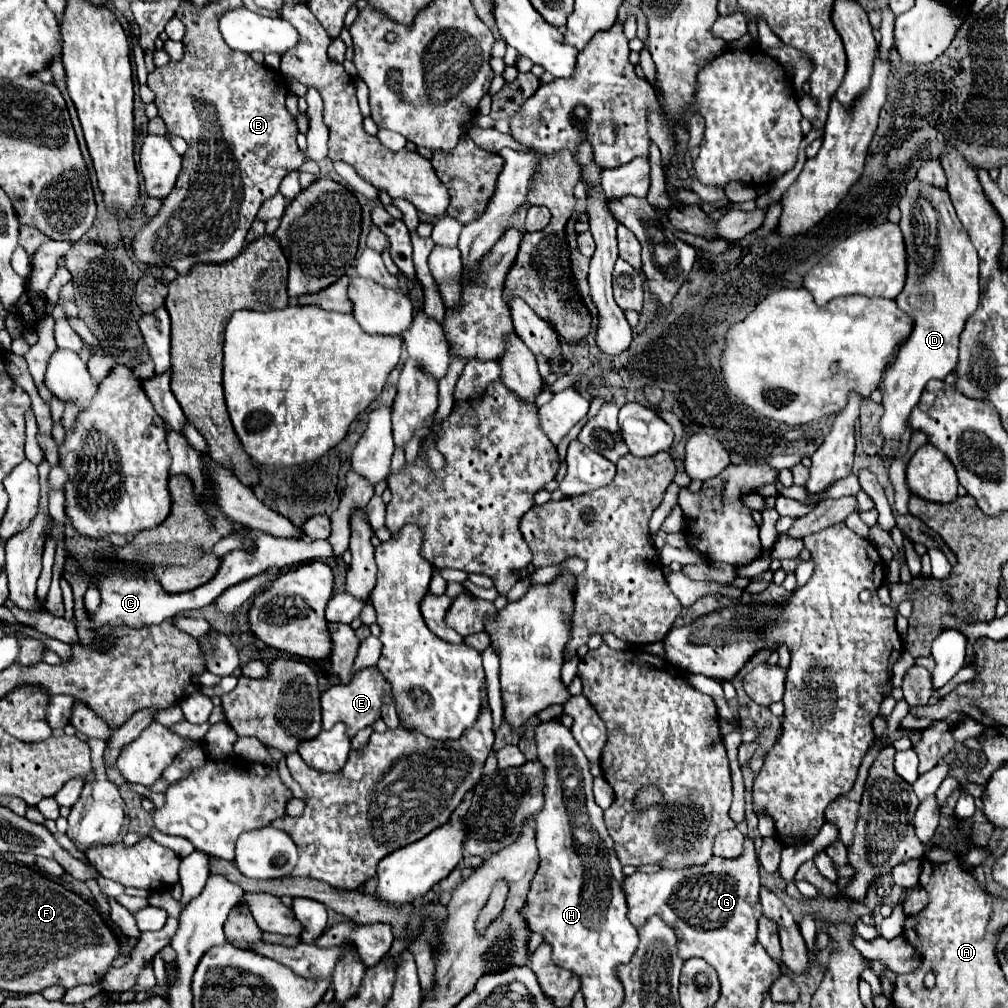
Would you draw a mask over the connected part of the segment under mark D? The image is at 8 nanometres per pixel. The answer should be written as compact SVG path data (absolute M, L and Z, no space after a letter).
M912 180L908 182L906 194L900 200L900 212L902 212L900 228L902 228L904 244L906 244L908 274L906 274L906 286L896 298L896 304L914 320L914 328L912 328L912 334L902 342L896 360L886 366L880 386L878 386L878 390L882 392L882 406L884 406L884 414L880 418L880 436L884 444L894 444L892 460L900 460L908 452L910 438L914 434L914 430L908 424L908 418L914 406L918 404L924 386L930 380L944 380L956 368L958 338L964 328L964 322L974 314L978 306L978 294L980 294L978 292L978 254L954 212L948 192L942 188L926 186L918 180Z

